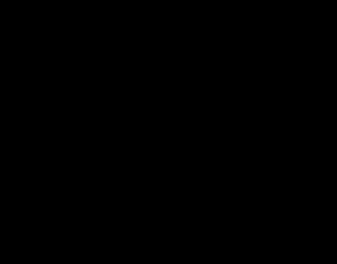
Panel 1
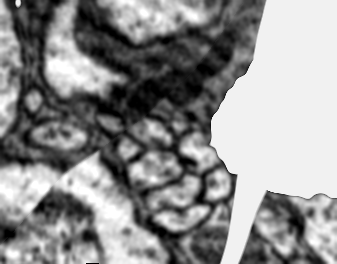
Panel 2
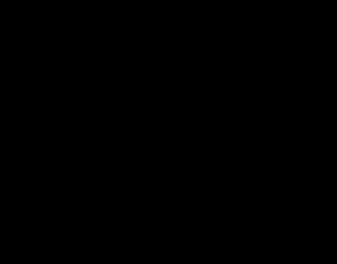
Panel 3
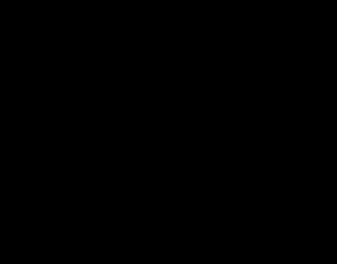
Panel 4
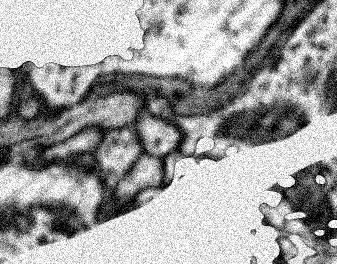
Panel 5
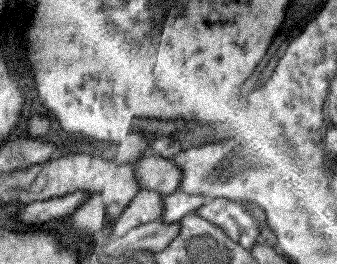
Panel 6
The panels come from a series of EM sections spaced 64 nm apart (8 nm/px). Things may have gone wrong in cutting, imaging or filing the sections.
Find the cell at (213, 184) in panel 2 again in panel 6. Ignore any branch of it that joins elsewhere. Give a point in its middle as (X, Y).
(178, 205)

